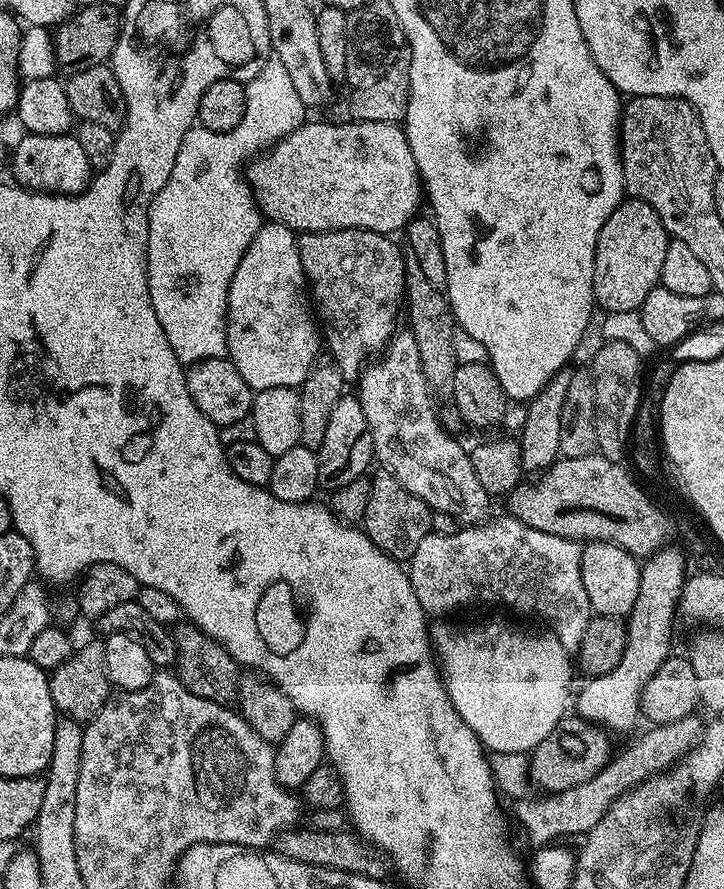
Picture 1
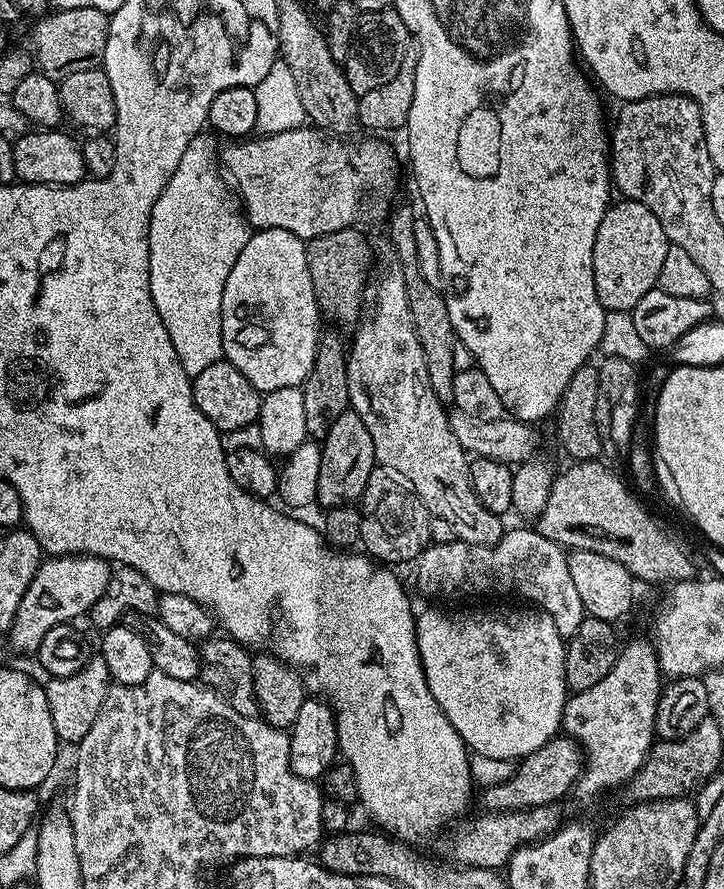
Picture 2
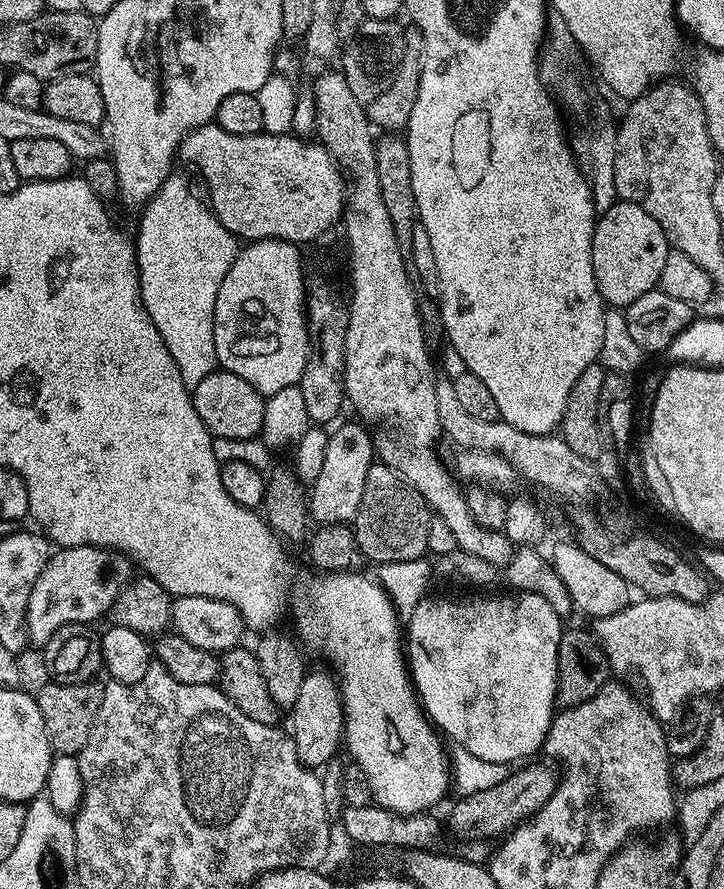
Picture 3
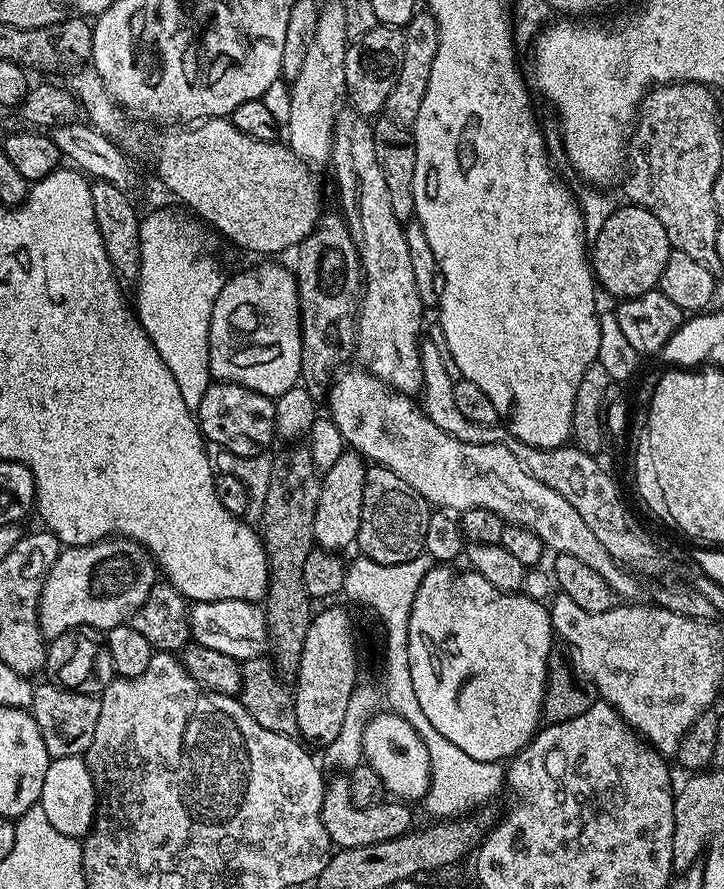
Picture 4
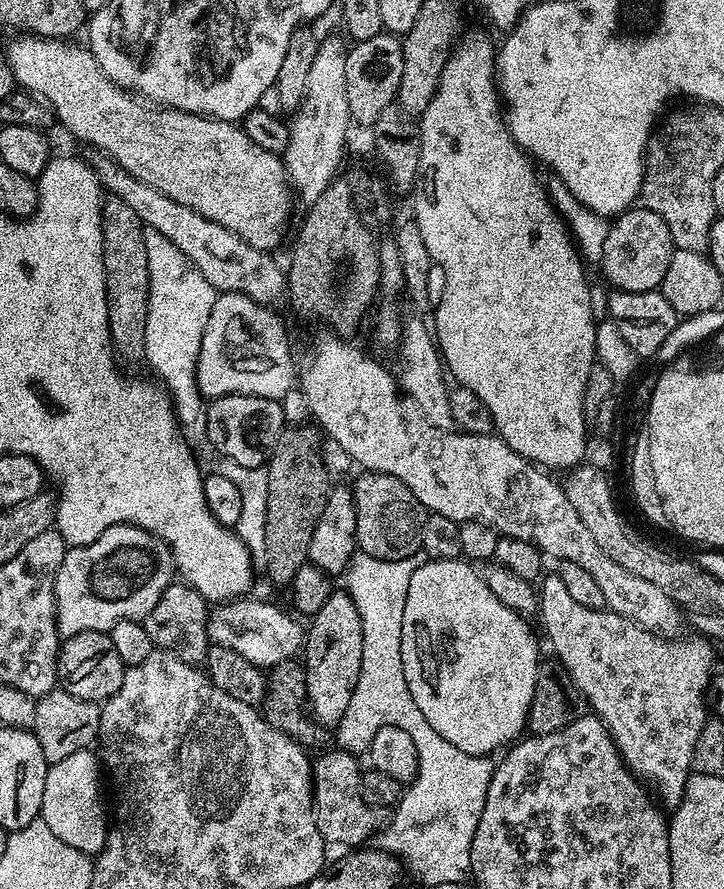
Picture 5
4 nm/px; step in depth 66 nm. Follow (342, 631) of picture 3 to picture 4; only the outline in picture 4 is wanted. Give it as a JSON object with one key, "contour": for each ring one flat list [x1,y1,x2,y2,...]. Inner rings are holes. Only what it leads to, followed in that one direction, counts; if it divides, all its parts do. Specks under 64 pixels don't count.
{"contour":[[387,710,377,711,368,719,367,726,364,727,362,734,362,746,364,747,363,759,382,778,385,793,394,795,404,802,423,801,428,793,428,787,432,781,430,774,430,754,426,754,426,744,398,714]]}

